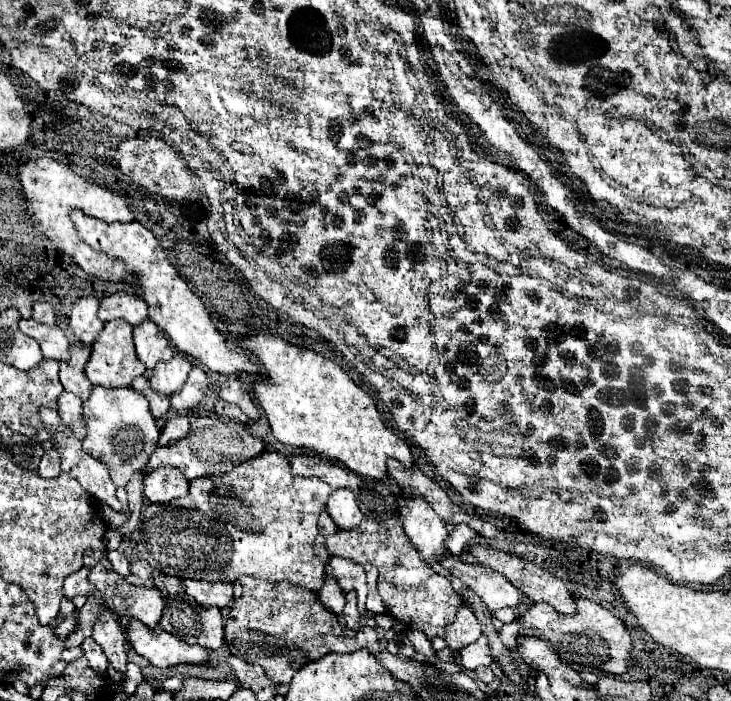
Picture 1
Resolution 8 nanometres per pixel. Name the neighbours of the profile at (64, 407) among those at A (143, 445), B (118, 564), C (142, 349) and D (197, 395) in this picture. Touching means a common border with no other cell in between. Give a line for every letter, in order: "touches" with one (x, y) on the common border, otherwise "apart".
A: touches (85, 421)
B: apart
C: apart
D: apart

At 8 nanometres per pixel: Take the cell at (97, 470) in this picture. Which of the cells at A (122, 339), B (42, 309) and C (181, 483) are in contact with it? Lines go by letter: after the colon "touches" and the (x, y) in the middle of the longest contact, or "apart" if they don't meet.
A: apart
B: apart
C: apart

